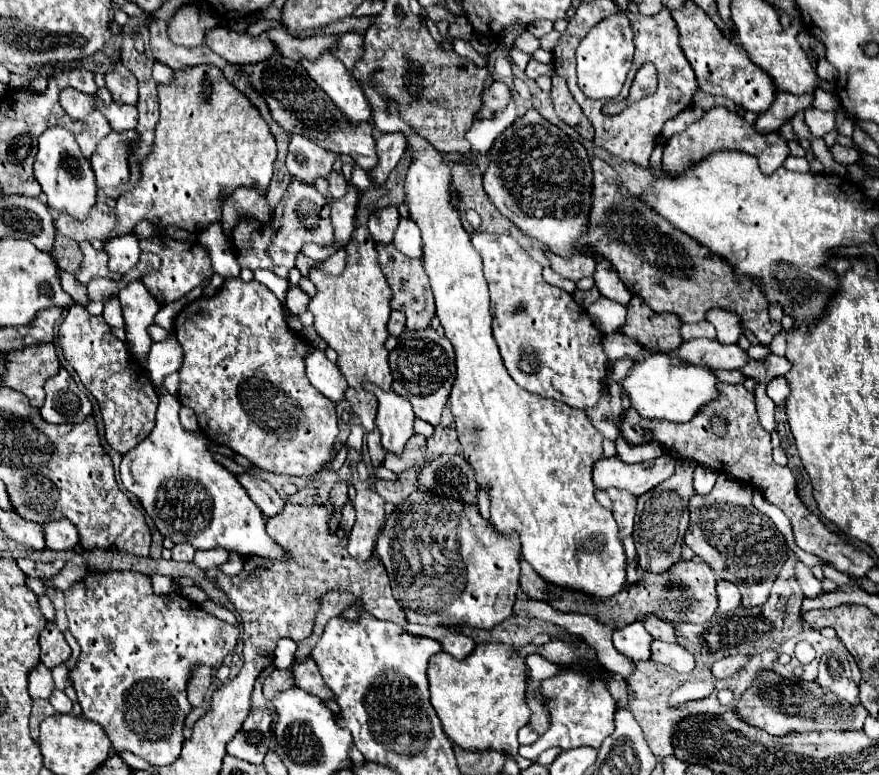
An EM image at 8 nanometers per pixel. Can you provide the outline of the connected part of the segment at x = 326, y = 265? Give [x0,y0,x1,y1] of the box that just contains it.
[314,246,347,276]

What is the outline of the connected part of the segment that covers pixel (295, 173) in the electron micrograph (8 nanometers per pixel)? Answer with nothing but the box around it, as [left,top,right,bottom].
[287,136,335,186]

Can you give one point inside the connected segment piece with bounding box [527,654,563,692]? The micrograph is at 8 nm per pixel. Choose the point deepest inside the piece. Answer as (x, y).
(541, 670)

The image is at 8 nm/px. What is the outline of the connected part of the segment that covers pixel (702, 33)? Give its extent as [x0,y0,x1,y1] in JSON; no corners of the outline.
[673,2,777,114]

